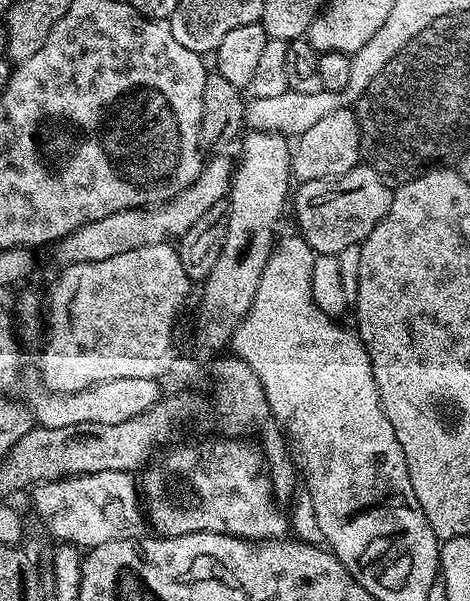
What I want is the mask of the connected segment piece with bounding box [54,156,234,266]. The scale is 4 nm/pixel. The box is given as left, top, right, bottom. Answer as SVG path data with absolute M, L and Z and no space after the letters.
M216 156L205 163L200 176L186 190L182 190L165 204L147 208L127 208L114 214L106 214L106 218L98 218L94 222L86 222L78 230L66 234L55 241L57 265L67 266L78 262L102 262L106 258L114 258L114 254L126 254L126 250L138 250L142 246L165 243L169 238L179 238L220 200L225 199L228 189L232 187L233 161L224 156Z

